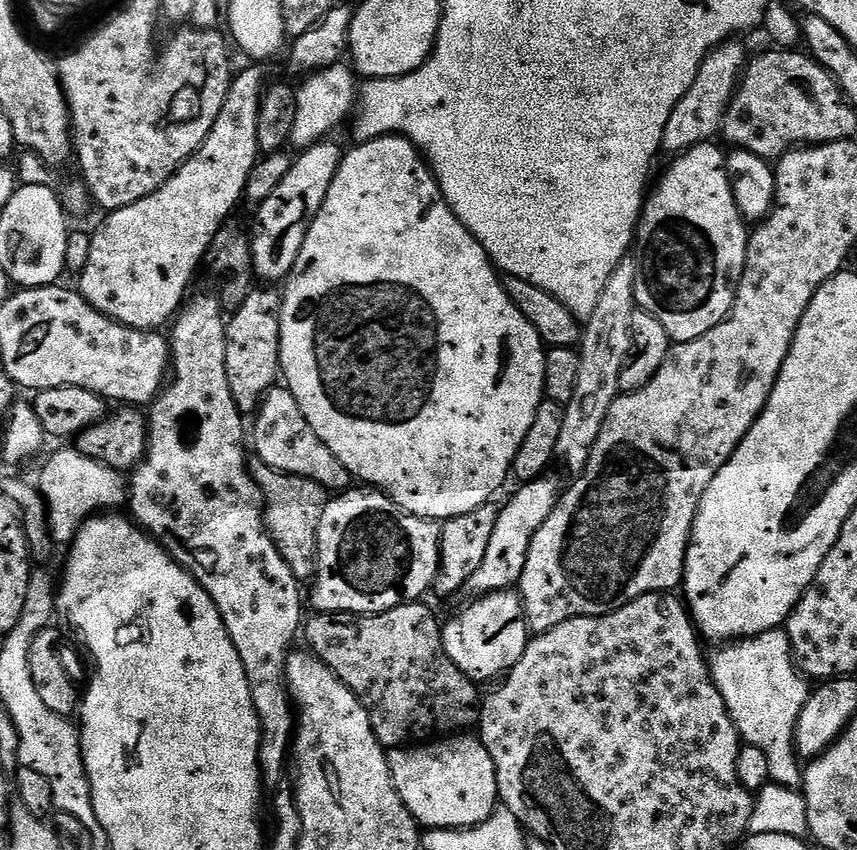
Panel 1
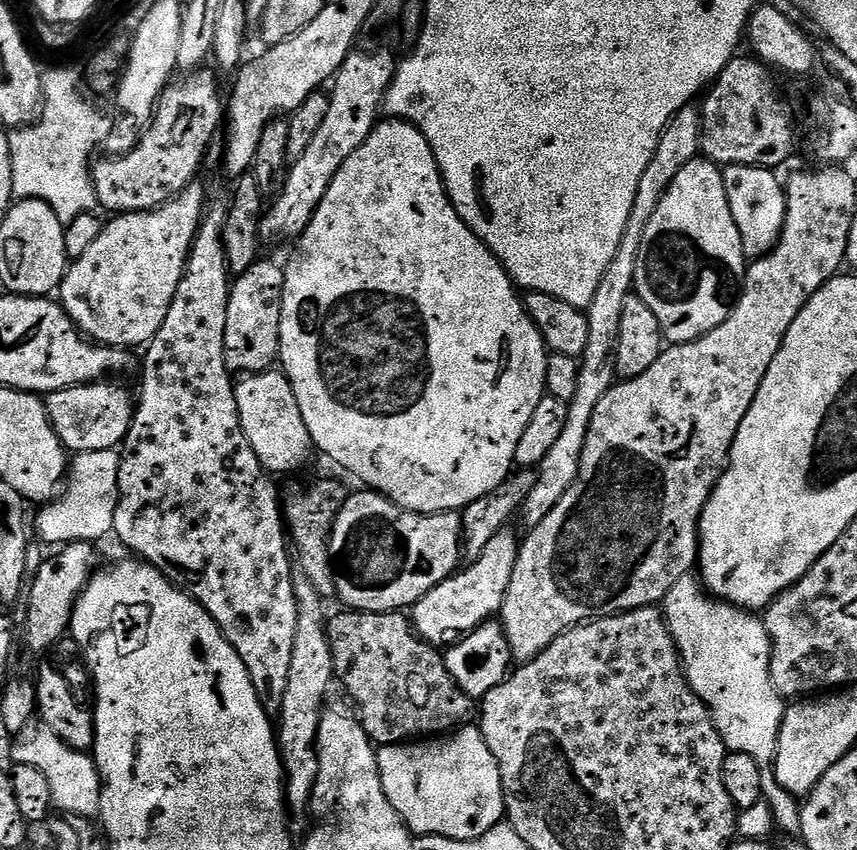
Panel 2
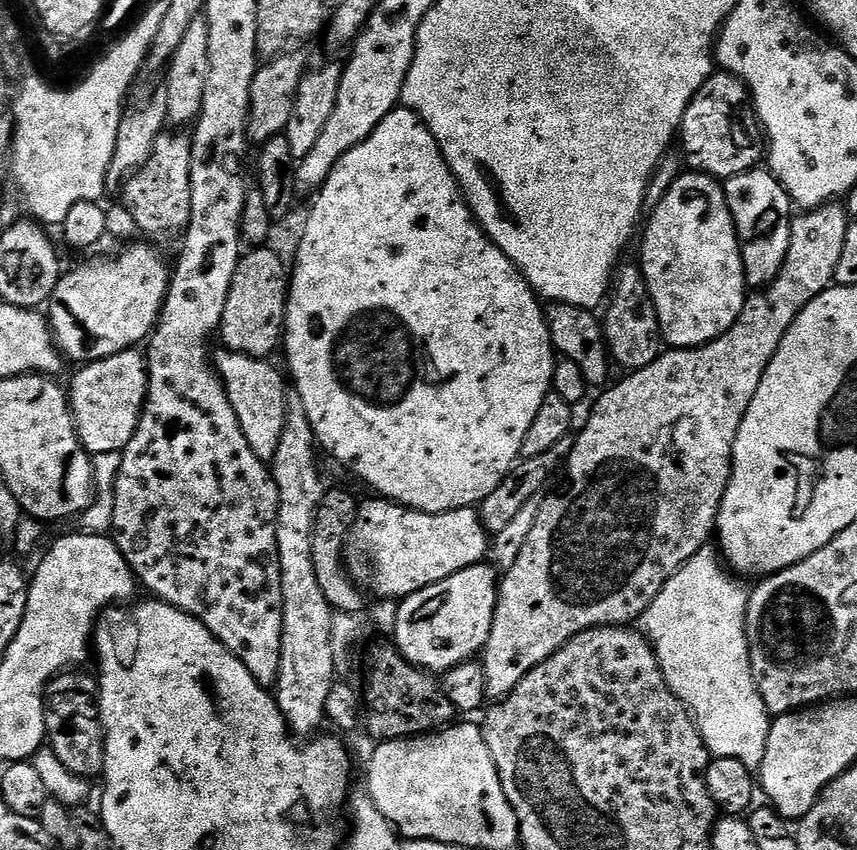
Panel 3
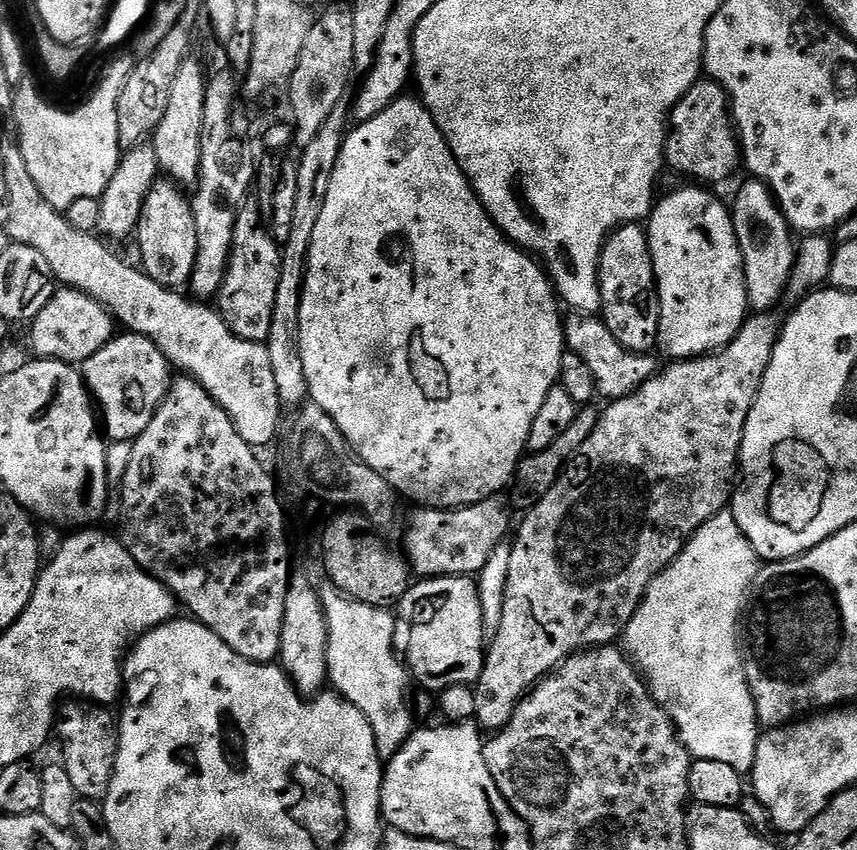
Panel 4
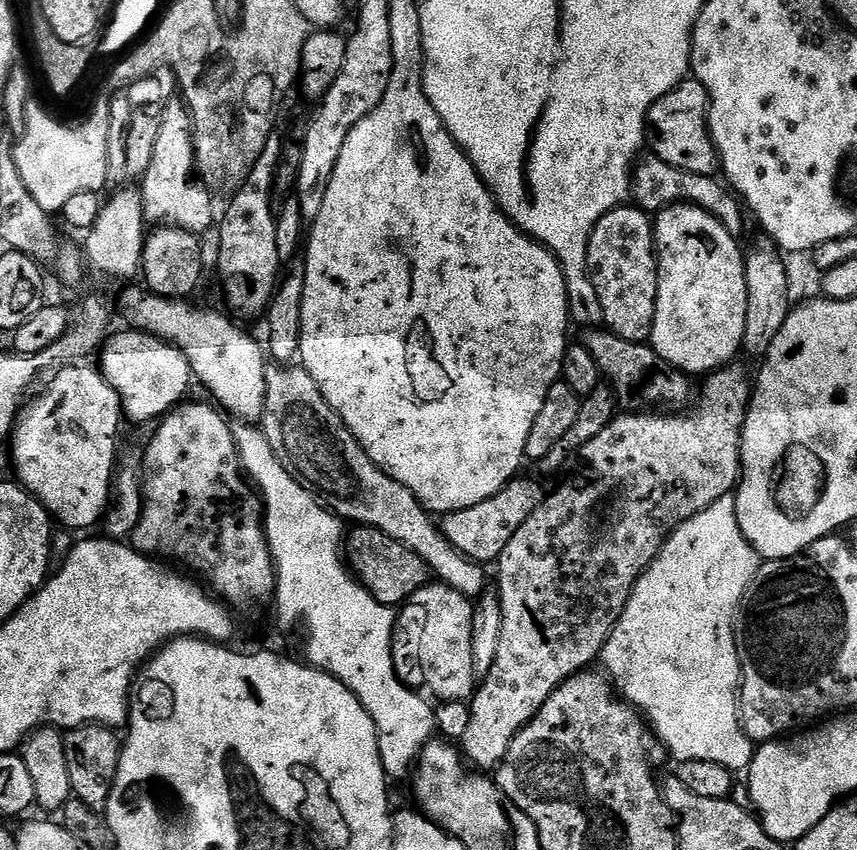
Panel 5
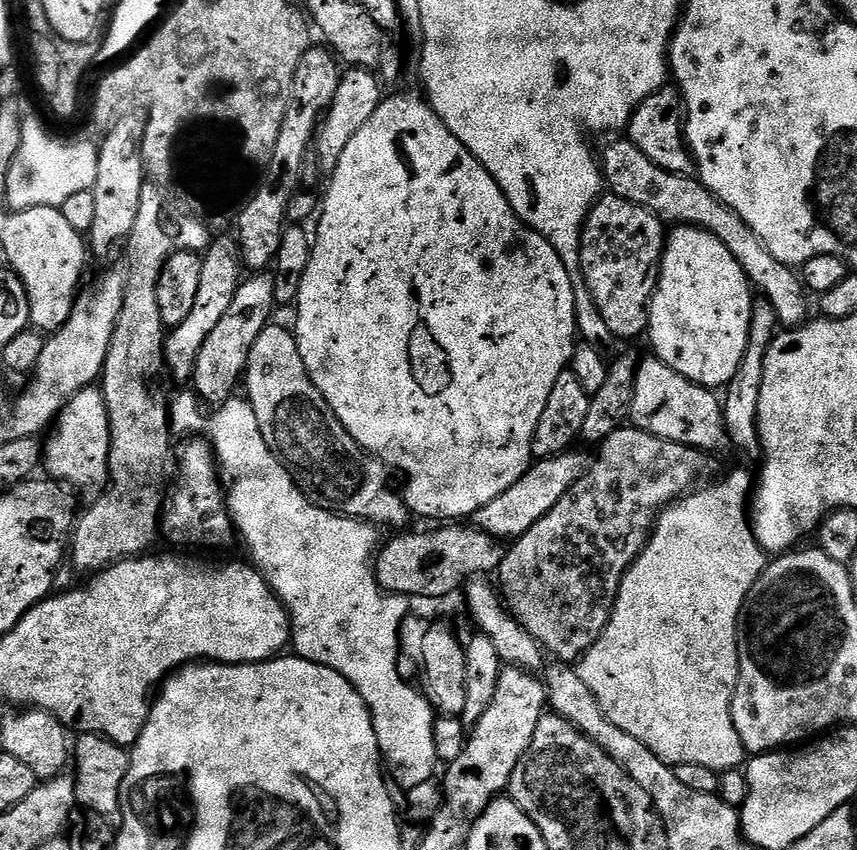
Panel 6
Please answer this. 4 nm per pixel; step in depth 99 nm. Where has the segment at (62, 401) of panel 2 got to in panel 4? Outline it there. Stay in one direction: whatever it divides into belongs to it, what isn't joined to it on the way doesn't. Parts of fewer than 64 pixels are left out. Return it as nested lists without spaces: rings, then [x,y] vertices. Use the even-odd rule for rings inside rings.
[[[135,334],[113,335],[110,343],[102,346],[94,358],[84,361],[82,375],[93,401],[98,405],[103,431],[112,442],[140,437],[142,430],[150,426],[174,379],[173,369],[162,350],[158,350],[150,338]]]

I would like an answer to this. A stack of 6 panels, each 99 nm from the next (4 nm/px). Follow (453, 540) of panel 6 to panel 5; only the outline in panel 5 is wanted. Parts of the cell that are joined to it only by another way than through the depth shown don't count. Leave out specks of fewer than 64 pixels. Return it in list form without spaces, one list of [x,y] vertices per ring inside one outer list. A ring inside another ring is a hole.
[[[356,526],[347,533],[346,563],[360,585],[383,604],[400,606],[403,600],[411,601],[412,595],[430,580],[430,569],[425,560],[377,528]]]

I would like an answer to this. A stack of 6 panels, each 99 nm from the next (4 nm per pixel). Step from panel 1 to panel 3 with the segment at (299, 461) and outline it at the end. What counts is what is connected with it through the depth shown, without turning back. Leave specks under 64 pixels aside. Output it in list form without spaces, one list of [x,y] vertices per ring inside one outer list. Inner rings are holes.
[[[220,350],[217,356],[215,353],[214,367],[220,373],[220,380],[230,398],[230,406],[234,406],[238,414],[238,422],[242,426],[242,434],[246,434],[246,442],[250,442],[250,450],[254,450],[260,460],[271,461],[282,438],[282,426],[286,426],[288,392],[279,370],[268,360],[227,350]]]

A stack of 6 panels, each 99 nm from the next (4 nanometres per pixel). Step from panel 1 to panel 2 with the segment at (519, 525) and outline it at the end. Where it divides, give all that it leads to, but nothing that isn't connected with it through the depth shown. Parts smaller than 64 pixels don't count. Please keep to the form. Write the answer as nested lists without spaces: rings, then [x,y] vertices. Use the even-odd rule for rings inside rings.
[[[512,530],[494,534],[494,538],[488,543],[486,550],[482,550],[480,557],[467,565],[468,569],[465,567],[463,570],[449,576],[441,584],[434,586],[434,590],[427,592],[418,603],[412,605],[410,619],[412,627],[416,629],[416,633],[427,644],[451,646],[461,636],[467,636],[468,633],[473,632],[479,624],[489,623],[499,613],[500,607],[504,605],[506,590],[510,590],[510,577],[514,575],[514,562],[518,562],[521,543],[521,537],[519,535],[516,537]]]

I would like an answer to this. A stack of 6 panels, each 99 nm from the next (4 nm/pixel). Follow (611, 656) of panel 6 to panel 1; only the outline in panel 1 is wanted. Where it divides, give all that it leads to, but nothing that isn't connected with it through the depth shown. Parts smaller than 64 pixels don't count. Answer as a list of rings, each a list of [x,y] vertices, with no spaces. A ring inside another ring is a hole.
[[[787,631],[763,632],[761,636],[725,643],[721,648],[724,649],[710,660],[712,683],[728,707],[736,732],[745,745],[759,748],[762,754],[766,754],[768,775],[775,783],[789,790],[799,789],[802,784],[802,764],[796,754],[796,723],[798,714],[802,714],[802,706],[808,701],[810,684],[792,659]]]

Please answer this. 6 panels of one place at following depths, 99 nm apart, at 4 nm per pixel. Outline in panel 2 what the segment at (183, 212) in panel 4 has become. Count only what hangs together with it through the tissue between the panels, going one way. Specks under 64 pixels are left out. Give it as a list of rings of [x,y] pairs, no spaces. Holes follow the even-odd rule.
[[[208,66],[201,67],[191,74],[181,75],[173,79],[160,101],[156,104],[156,113],[152,115],[152,125],[144,131],[144,137],[134,146],[132,152],[115,158],[97,159],[91,165],[92,180],[96,191],[97,202],[101,209],[109,208],[109,213],[121,212],[149,212],[151,208],[160,208],[167,200],[175,198],[183,188],[197,179],[200,167],[204,164],[204,155],[216,136],[216,131],[221,131],[222,117],[226,108],[222,103],[222,92],[216,85],[217,73],[211,72]]]

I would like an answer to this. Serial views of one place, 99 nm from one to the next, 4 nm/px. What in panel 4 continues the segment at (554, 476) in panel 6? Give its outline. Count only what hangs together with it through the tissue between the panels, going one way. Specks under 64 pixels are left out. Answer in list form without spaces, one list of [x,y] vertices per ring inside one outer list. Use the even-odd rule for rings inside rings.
[[[493,498],[463,508],[425,507],[412,520],[404,544],[408,547],[406,559],[415,575],[420,578],[433,576],[472,576],[486,566],[490,554],[499,544],[505,543],[508,532],[508,512],[503,499]]]

